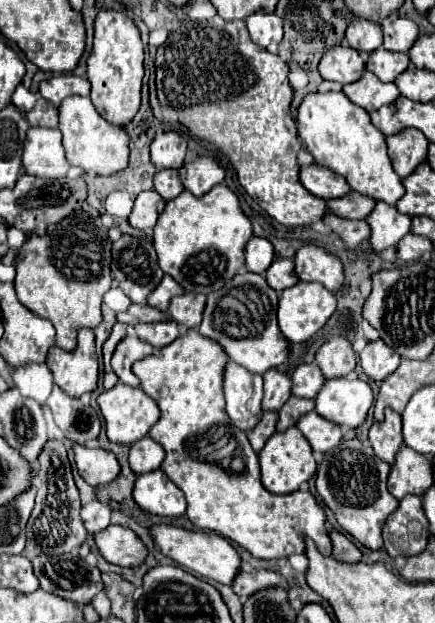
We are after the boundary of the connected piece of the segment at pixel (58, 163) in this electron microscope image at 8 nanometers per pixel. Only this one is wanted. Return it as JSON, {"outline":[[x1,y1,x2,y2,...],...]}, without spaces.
{"outline":[[30,128,24,144,22,164,26,174,40,178,62,178,68,172,68,160,62,148,60,130]]}

